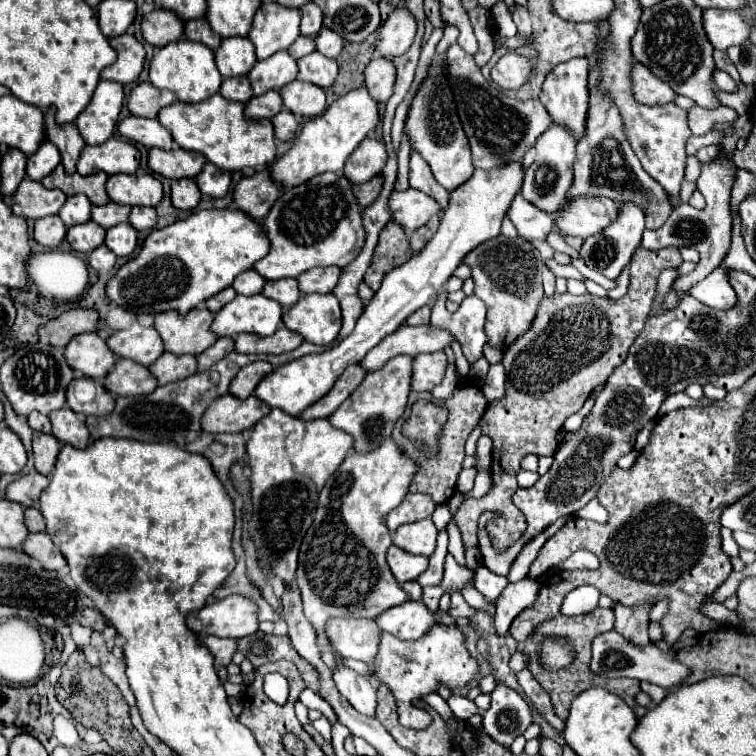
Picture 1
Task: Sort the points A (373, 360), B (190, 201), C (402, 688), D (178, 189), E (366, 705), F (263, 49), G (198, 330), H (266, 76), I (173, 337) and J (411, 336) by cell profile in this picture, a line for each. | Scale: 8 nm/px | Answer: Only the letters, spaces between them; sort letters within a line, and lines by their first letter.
A J
B D
C
E
F
G I
H

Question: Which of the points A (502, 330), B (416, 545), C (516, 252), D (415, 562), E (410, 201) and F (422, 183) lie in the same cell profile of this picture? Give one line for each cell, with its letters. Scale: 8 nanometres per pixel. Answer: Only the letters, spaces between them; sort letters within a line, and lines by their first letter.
A C
B
D
E
F

